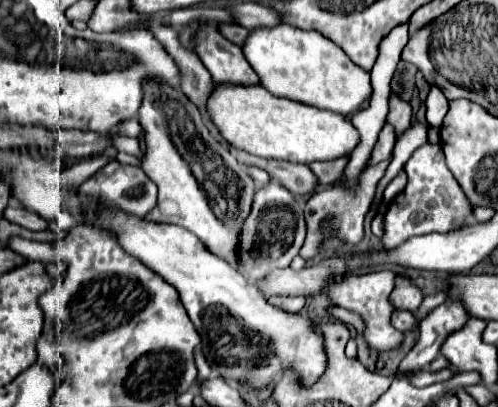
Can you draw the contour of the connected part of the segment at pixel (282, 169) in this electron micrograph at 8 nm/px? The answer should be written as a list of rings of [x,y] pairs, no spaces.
[[[239,151],[237,159],[241,165],[257,165],[257,167],[265,169],[271,175],[271,179],[277,179],[295,195],[313,195],[315,193],[317,175],[307,165],[259,159],[259,157],[247,155],[245,151]]]

